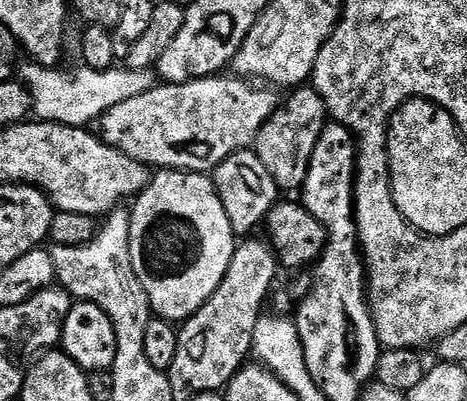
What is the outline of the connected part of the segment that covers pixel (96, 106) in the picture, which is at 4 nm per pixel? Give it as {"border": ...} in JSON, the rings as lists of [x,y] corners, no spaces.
{"border":[[[80,65],[76,73],[62,73],[59,68],[33,66],[34,73],[28,87],[32,92],[33,114],[46,123],[60,123],[65,127],[86,127],[90,121],[101,118],[103,112],[114,108],[121,101],[131,100],[141,93],[152,90],[158,83],[153,69],[118,69],[111,67],[96,71]]]}

